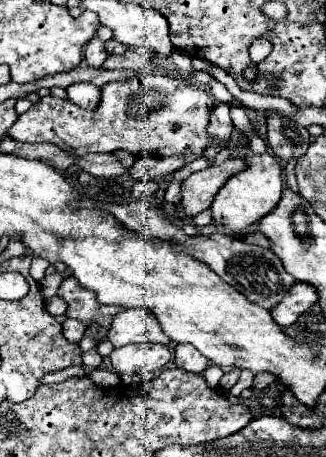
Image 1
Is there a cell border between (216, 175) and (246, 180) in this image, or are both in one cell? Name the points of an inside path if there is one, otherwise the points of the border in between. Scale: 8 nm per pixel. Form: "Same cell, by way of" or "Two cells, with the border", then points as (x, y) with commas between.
Two cells, with the border (210, 209), (211, 203), (214, 201), (218, 190), (223, 186), (223, 183), (226, 183), (230, 176), (237, 174), (246, 167), (243, 158)

